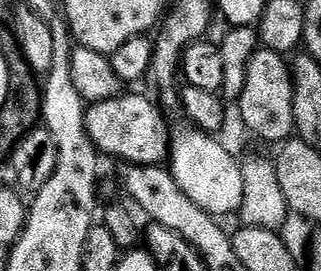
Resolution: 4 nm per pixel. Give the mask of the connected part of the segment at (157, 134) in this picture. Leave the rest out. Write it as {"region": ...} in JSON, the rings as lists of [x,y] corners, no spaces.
{"region":[[[122,93],[113,99],[88,104],[85,128],[102,156],[114,155],[125,165],[155,167],[167,159],[167,131],[161,111],[145,95]]]}

